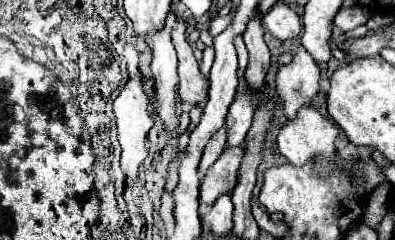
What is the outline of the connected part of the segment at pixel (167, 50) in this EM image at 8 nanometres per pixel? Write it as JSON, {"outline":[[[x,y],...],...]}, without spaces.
{"outline":[[[174,16],[166,20],[164,28],[150,34],[148,46],[152,48],[152,72],[156,82],[156,100],[154,106],[158,110],[158,116],[164,120],[166,128],[170,132],[176,130],[178,118],[176,118],[176,50],[172,44],[172,28],[174,28]]]}

